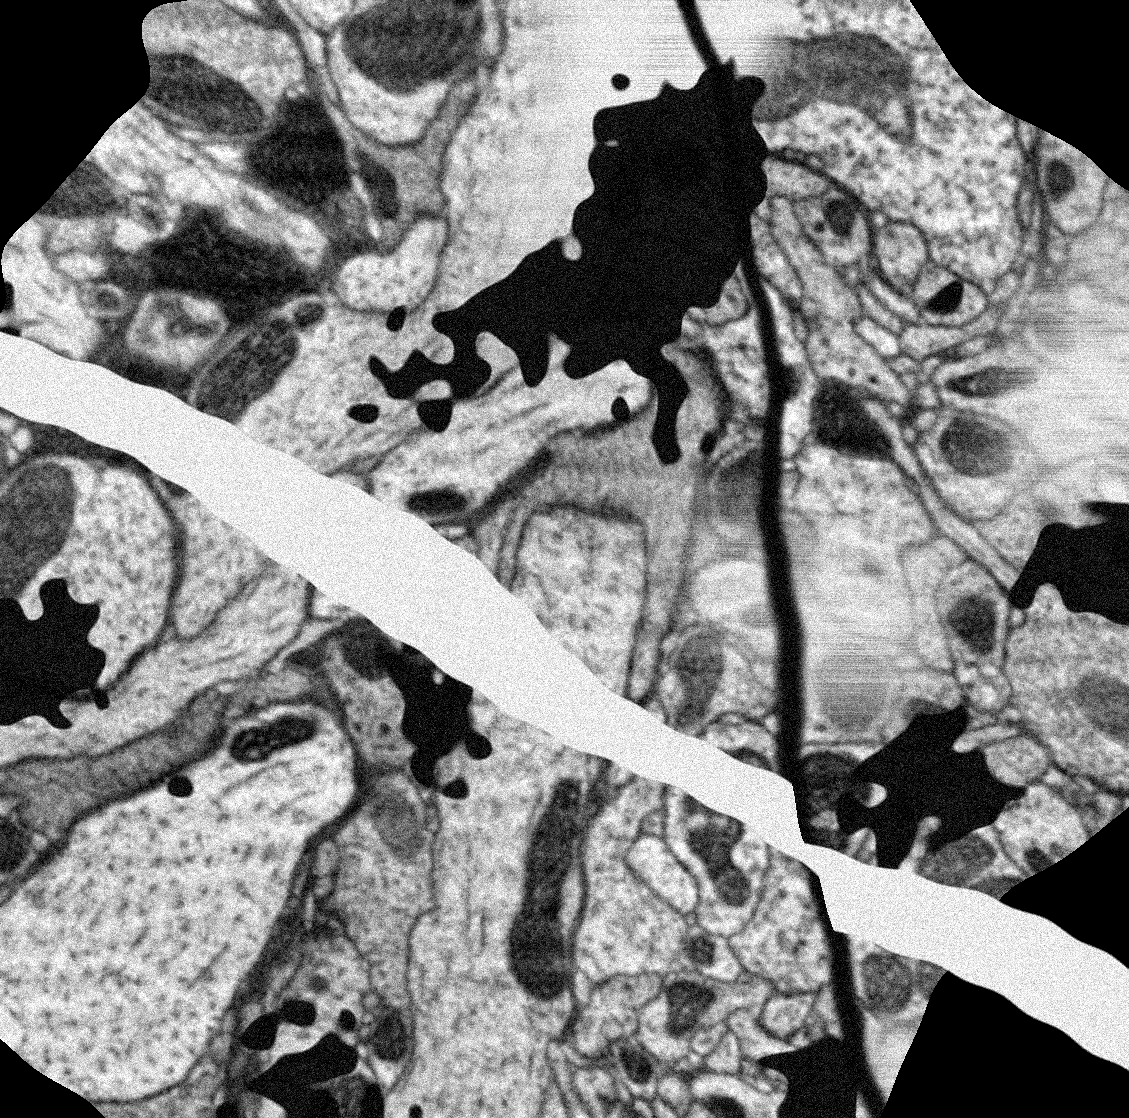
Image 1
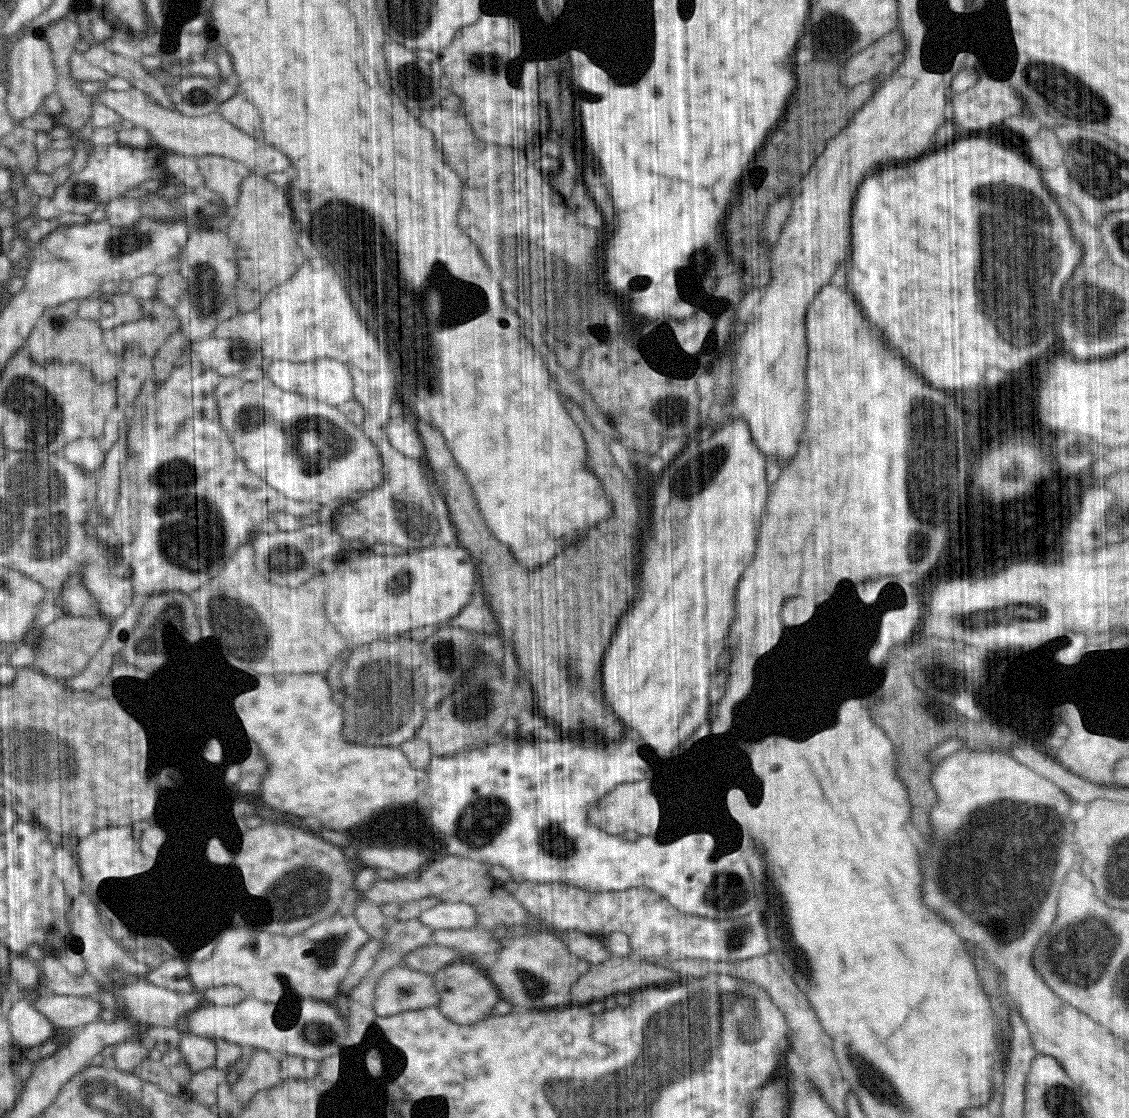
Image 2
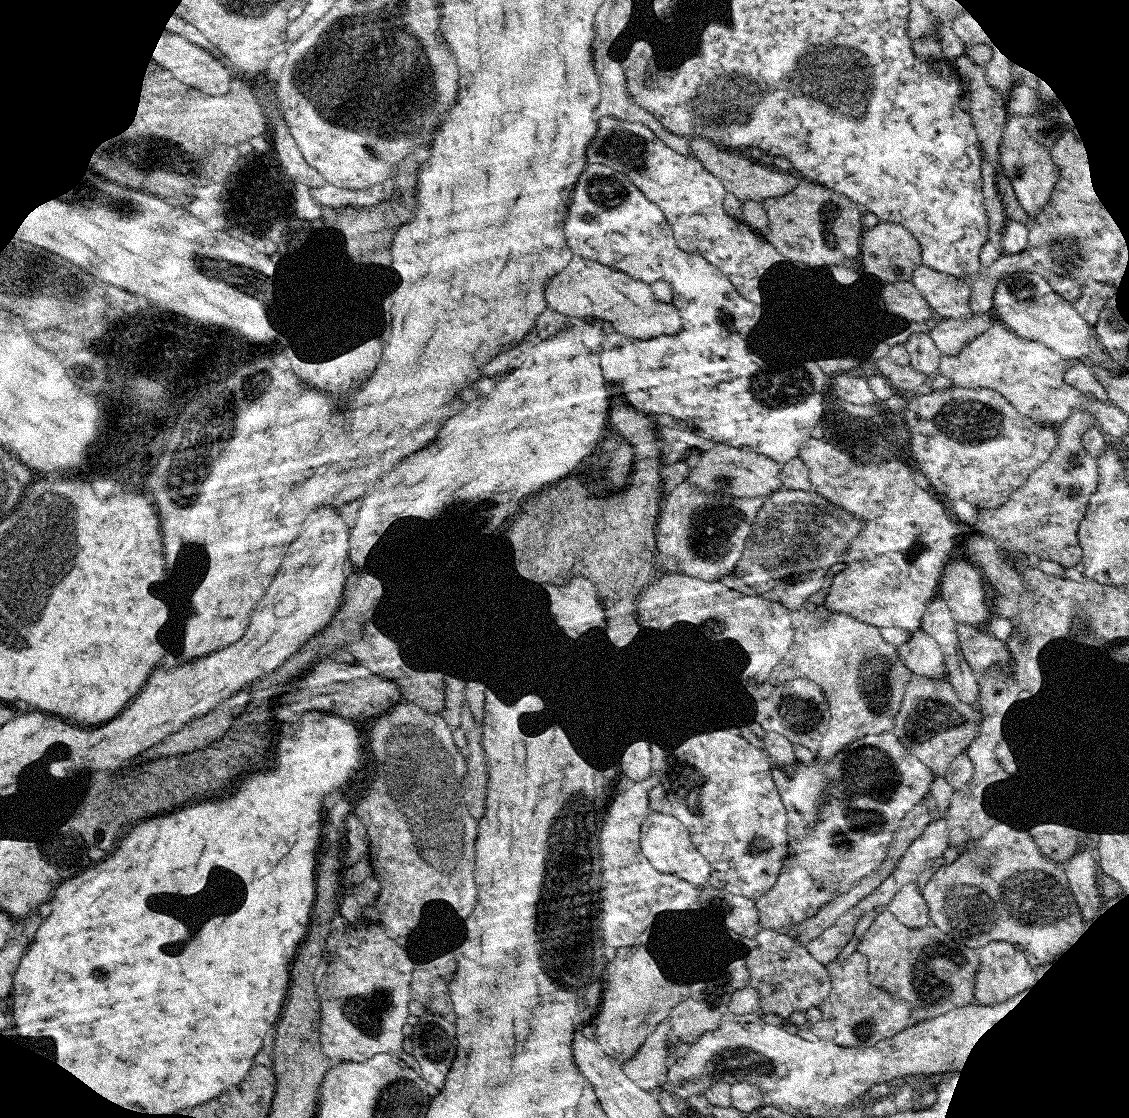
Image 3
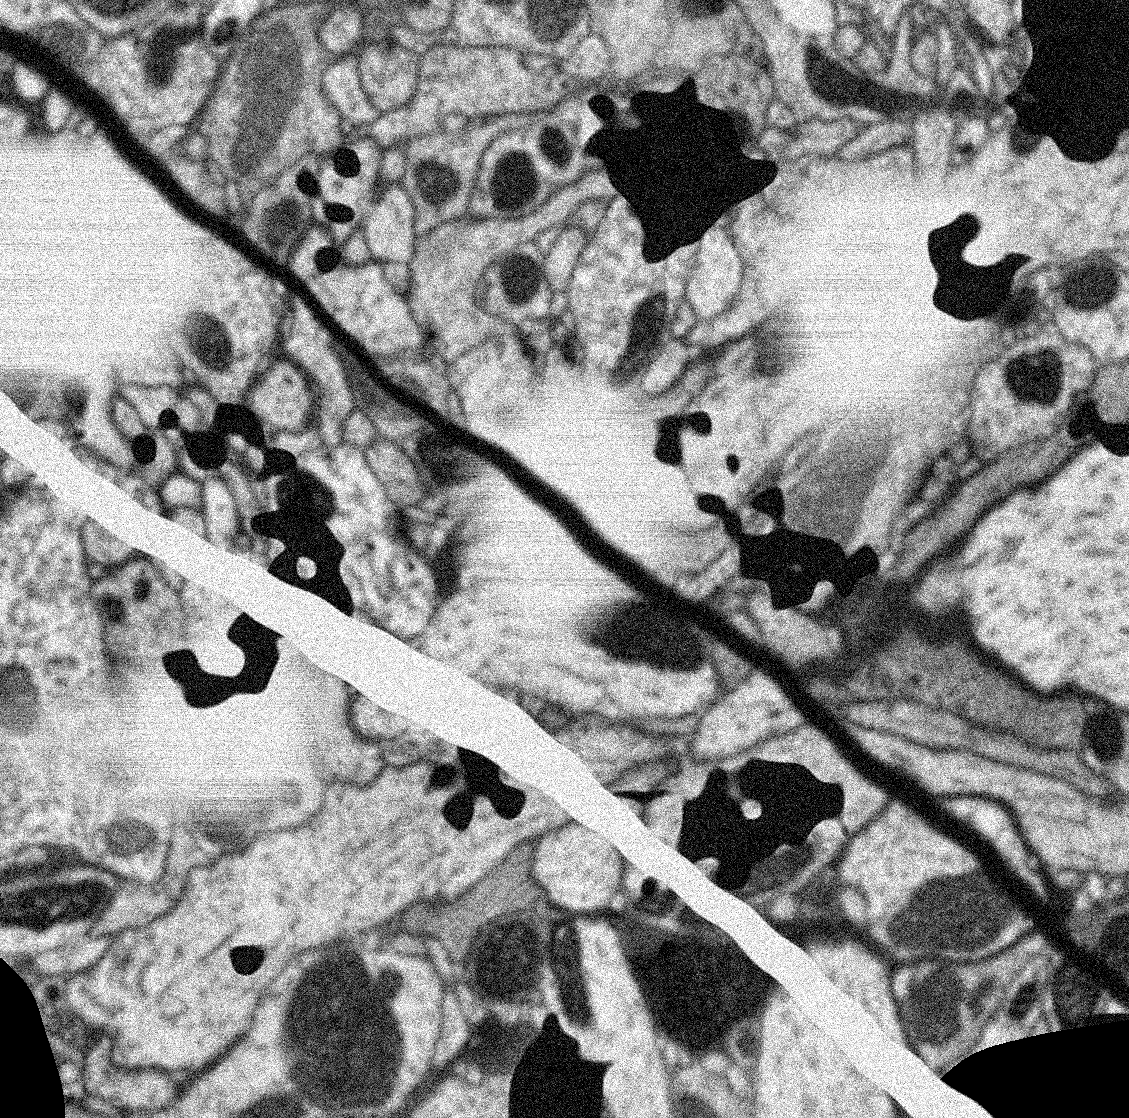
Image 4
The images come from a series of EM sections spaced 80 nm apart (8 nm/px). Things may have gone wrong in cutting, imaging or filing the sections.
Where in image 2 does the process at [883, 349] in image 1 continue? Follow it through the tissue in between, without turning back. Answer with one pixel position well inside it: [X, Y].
[449, 915]

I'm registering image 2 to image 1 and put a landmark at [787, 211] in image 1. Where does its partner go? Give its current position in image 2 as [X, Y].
[583, 954]

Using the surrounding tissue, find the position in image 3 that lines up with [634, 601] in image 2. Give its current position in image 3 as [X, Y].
[529, 486]

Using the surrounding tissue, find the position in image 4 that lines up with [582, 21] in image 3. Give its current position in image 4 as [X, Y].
[148, 929]

